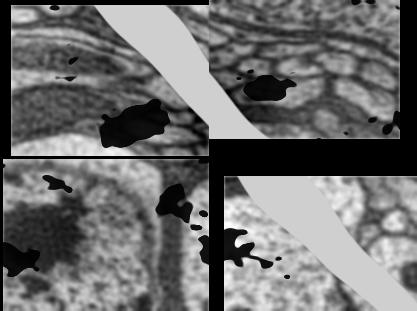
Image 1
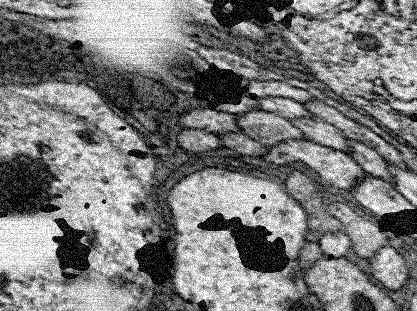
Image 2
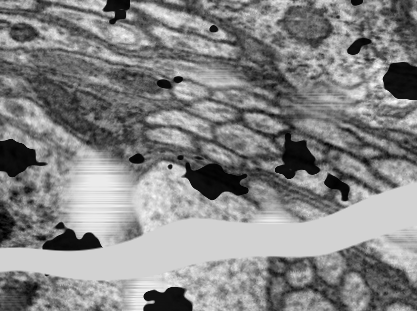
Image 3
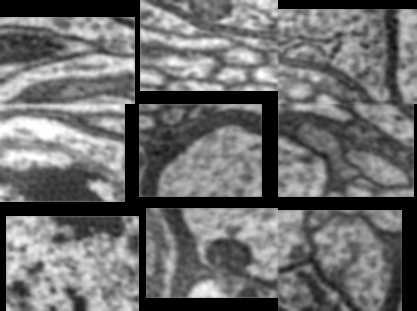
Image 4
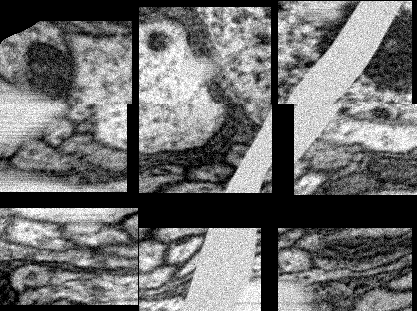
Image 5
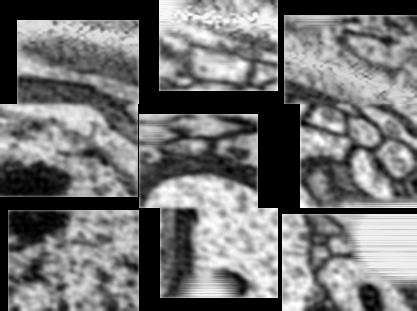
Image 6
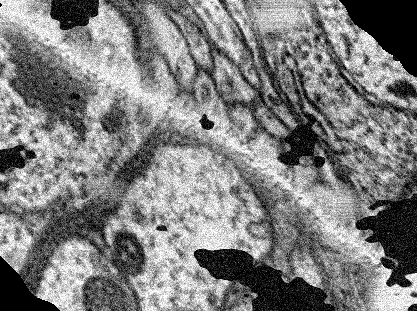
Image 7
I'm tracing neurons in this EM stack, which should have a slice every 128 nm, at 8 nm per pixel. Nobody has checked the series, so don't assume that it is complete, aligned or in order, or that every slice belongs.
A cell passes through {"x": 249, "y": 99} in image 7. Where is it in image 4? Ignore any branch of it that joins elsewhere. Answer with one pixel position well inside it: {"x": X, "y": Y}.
{"x": 199, "y": 67}

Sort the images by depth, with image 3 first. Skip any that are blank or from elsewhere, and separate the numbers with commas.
3, 2, 5, 6, 1, 7, 4

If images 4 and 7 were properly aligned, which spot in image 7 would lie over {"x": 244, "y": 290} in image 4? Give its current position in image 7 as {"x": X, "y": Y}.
{"x": 120, "y": 287}

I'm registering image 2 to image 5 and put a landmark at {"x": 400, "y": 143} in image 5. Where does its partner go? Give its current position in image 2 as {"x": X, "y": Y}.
{"x": 97, "y": 101}

